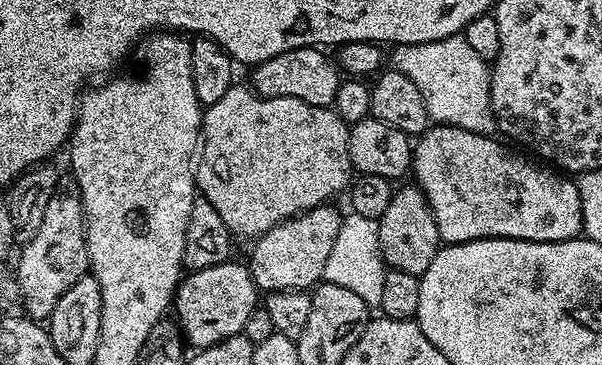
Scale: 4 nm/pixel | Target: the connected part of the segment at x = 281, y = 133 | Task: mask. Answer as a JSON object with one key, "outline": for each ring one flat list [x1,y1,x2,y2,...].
{"outline":[[242,82,232,84,229,90,225,90,225,94,218,102,206,105,201,129,201,151,198,153,195,165,195,186,201,193,202,199,208,200,217,210,217,214,221,214,221,218,232,237,244,236,248,242,251,242,264,236,269,230,273,230,273,226,286,220,292,220,301,212,307,212,311,208,334,201,334,196,339,196,342,192,344,195,353,179,353,169,349,158,349,134,351,130,349,124,339,116,334,107,313,106,309,102,301,102,301,98,289,98,288,96,261,96,254,87,244,84]]}

